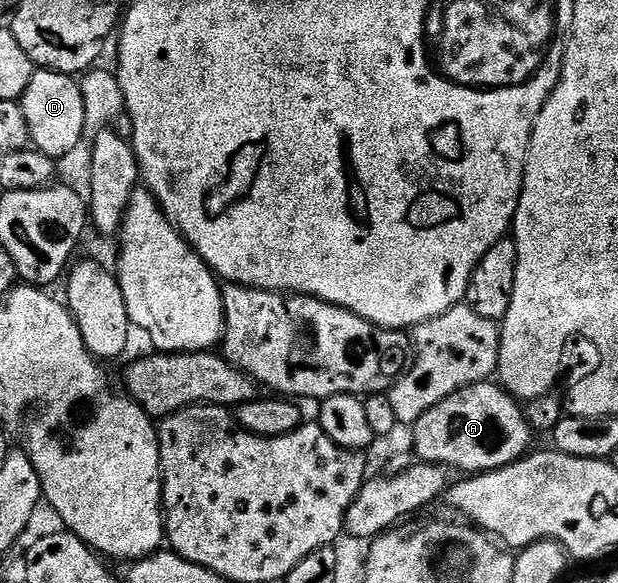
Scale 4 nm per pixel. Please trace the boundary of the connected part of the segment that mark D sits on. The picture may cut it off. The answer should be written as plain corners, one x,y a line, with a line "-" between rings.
35,69
20,101
24,108
24,120
28,120
33,149
57,160
87,137
84,99
77,77
55,70

